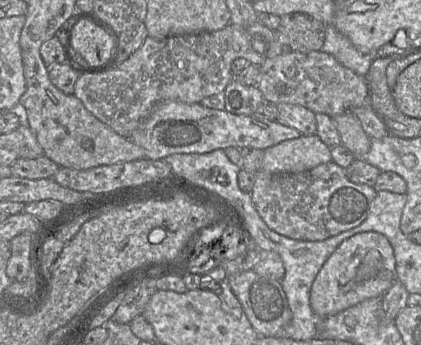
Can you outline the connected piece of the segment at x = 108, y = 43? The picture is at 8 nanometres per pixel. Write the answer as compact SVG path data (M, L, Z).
M83 19L73 28L72 47L92 68L101 68L112 58L114 44L110 35L93 22Z

